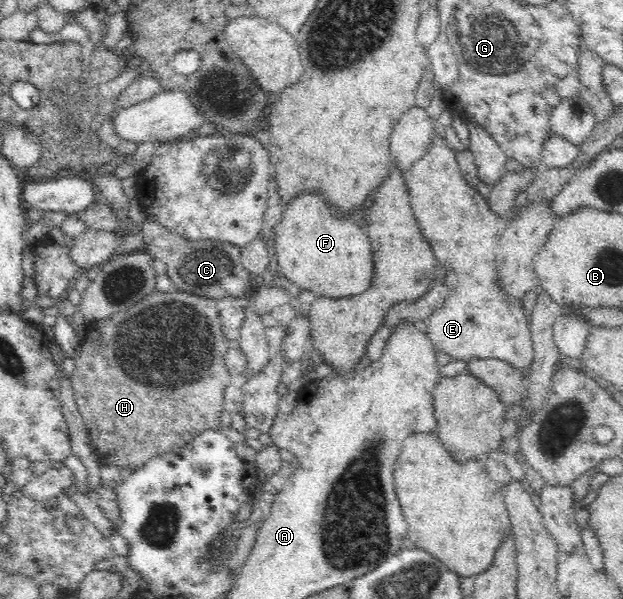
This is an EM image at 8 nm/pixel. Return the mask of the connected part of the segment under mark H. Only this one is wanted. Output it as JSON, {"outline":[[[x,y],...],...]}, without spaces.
{"outline":[[[170,290],[168,292],[155,291],[151,295],[145,296],[143,301],[135,304],[126,312],[117,312],[111,317],[93,320],[87,325],[87,334],[80,339],[80,349],[76,361],[76,369],[70,378],[74,397],[79,407],[79,412],[86,422],[86,429],[91,446],[97,453],[101,463],[114,464],[122,468],[135,469],[146,463],[150,458],[162,455],[166,452],[177,452],[180,448],[186,447],[200,432],[206,430],[217,430],[220,426],[220,414],[224,410],[224,392],[230,383],[235,379],[228,372],[224,356],[233,343],[225,336],[221,321],[220,312],[214,299],[203,296],[194,296],[187,292]]]}

